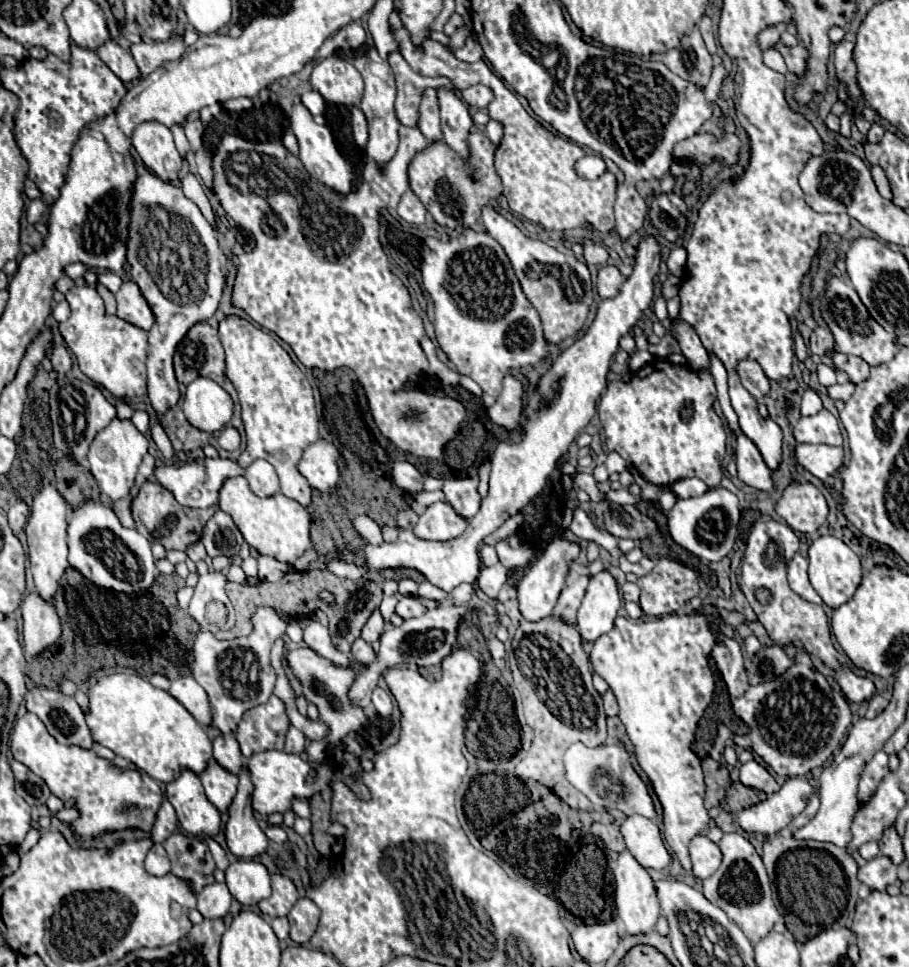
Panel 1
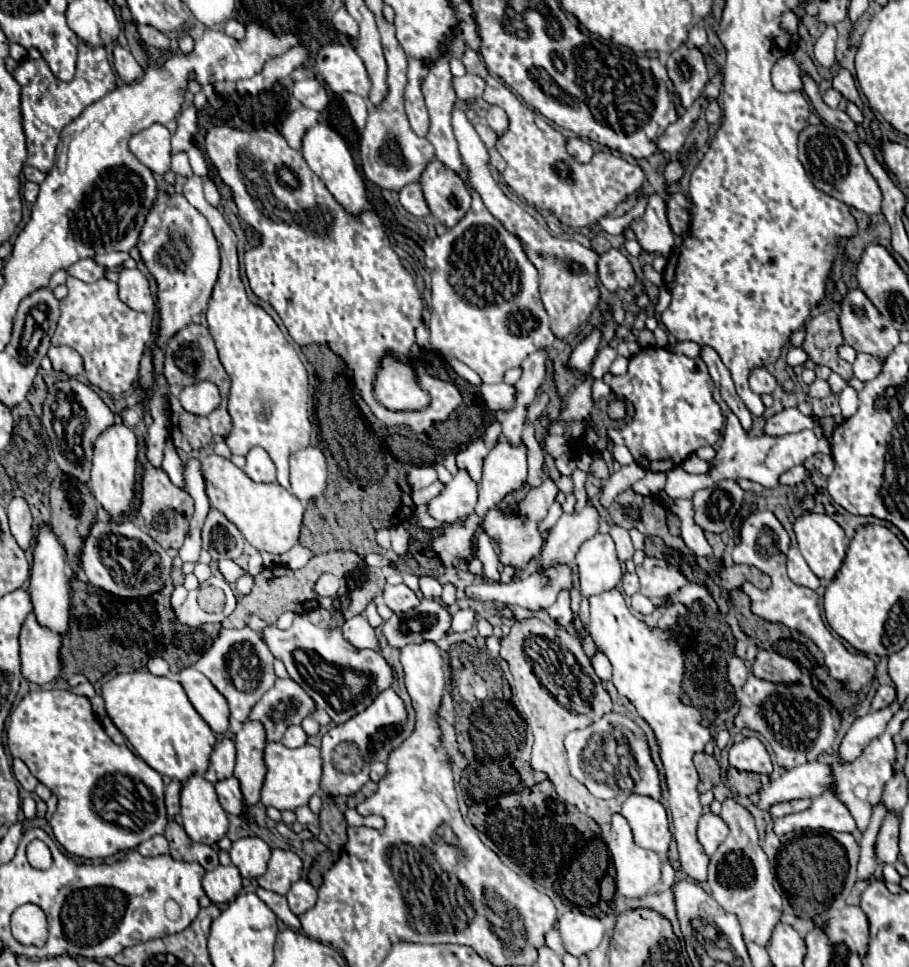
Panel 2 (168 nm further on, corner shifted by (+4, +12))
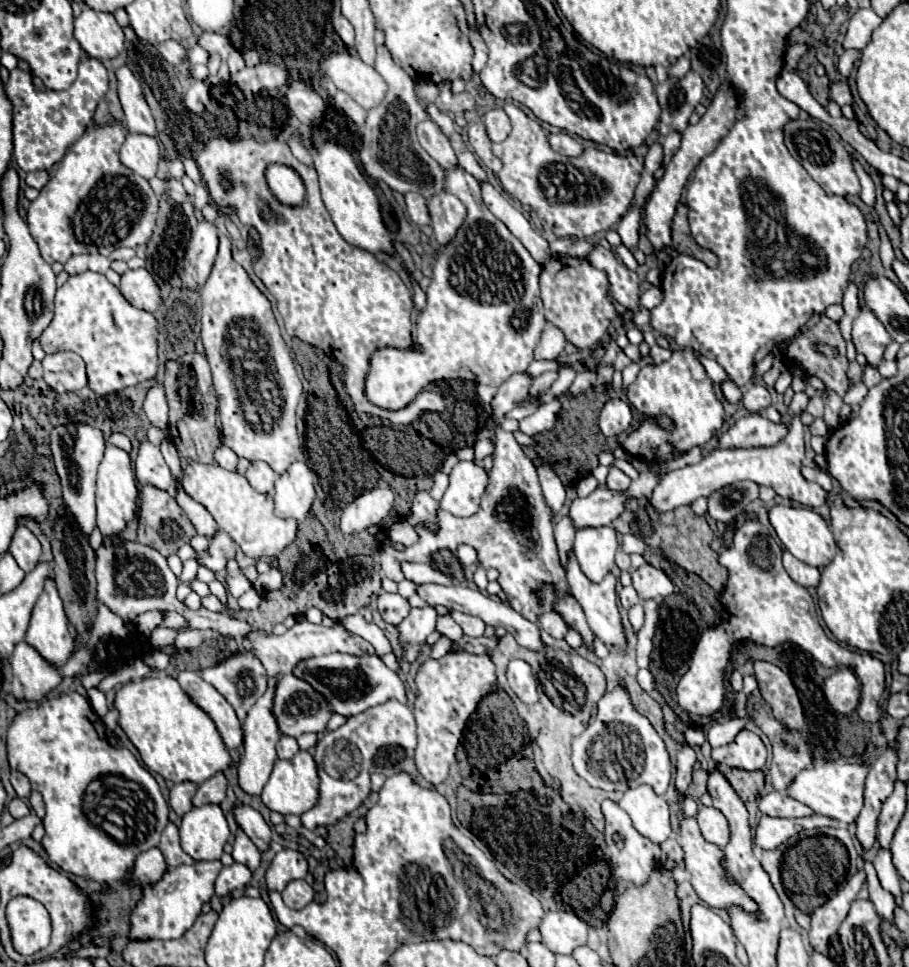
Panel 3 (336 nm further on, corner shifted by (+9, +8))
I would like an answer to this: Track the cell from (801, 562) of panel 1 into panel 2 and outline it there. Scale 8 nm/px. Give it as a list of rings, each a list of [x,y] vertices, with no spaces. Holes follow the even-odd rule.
[[[795,544],[787,552],[787,570],[789,570],[789,578],[799,586],[807,586],[811,590],[817,590],[821,586],[821,580],[811,572],[811,568],[807,566],[805,558],[801,556]]]

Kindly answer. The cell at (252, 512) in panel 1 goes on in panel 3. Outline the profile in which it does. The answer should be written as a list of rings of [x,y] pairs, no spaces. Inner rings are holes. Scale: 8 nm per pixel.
[[[190,462],[182,474],[182,486],[214,516],[220,530],[230,534],[230,538],[250,558],[280,556],[282,550],[296,538],[294,518],[278,518],[274,514],[274,498],[270,494],[256,492],[250,482],[236,472],[224,470],[218,464]]]

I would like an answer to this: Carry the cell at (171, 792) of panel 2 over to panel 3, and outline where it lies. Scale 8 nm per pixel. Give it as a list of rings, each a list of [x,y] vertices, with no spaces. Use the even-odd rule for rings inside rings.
[[[182,782],[182,784],[174,784],[170,788],[170,808],[182,816],[192,808],[192,798],[196,792],[196,784],[194,782]]]

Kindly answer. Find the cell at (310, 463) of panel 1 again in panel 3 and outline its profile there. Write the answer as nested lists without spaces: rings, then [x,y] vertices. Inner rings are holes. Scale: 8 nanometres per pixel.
[[[294,462],[278,480],[276,480],[276,494],[274,494],[274,502],[276,502],[276,514],[280,514],[282,518],[294,518],[298,522],[302,522],[308,512],[310,506],[316,498],[316,484],[318,476],[314,474],[314,470],[306,464],[306,462]]]

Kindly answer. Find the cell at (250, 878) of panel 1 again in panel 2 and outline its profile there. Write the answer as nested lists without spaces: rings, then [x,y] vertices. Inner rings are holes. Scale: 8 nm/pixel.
[[[247,836],[233,842],[229,856],[231,856],[231,862],[239,868],[241,876],[247,880],[253,880],[265,874],[267,862],[271,858],[271,848],[261,838]]]

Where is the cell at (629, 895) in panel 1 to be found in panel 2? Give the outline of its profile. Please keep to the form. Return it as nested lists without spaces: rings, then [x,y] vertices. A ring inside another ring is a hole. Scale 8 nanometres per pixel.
[[[613,814],[611,820],[611,840],[609,840],[609,852],[617,870],[617,894],[623,894],[627,898],[641,898],[651,892],[661,880],[661,860],[653,850],[645,850],[633,842],[633,834],[629,828],[629,822],[621,814]]]

